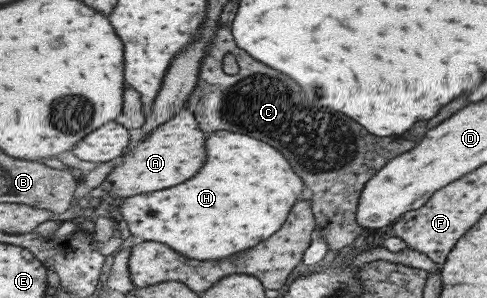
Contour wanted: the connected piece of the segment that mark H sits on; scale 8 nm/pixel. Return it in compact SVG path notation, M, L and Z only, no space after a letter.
M215 132L209 138L209 160L199 172L197 178L177 188L167 188L161 192L139 193L127 197L119 204L123 219L127 222L130 233L143 241L163 242L177 252L195 258L195 260L221 260L237 252L249 250L263 240L271 238L287 222L289 212L299 202L299 196L305 190L305 182L291 168L289 160L271 144L251 138L247 134L235 132Z

